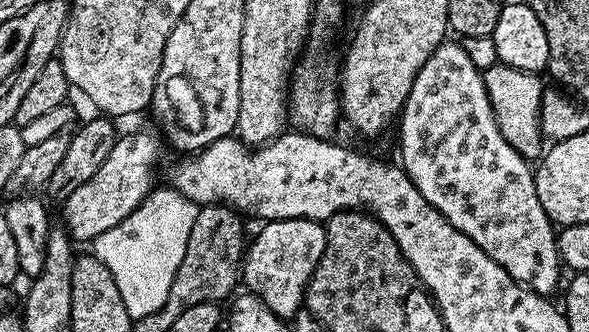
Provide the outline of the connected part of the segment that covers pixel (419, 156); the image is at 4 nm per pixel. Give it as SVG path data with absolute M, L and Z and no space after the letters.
M451 40L445 41L432 53L430 60L426 60L426 64L422 64L418 76L412 82L408 98L404 102L404 109L398 118L398 126L399 122L400 154L404 157L402 169L408 175L408 179L418 188L418 192L422 192L422 196L443 218L450 224L454 224L454 228L458 228L458 232L470 236L470 240L474 240L474 244L478 244L478 248L482 248L482 252L486 252L486 256L490 256L492 260L498 263L515 282L524 283L529 290L535 290L537 294L551 295L550 292L556 286L560 268L562 270L557 231L554 229L553 222L548 219L546 212L542 208L542 200L538 200L534 170L530 165L529 159L523 158L502 136L496 124L496 117L492 115L492 105L488 99L488 93L485 92L484 75L477 70L474 64L470 64L463 45L456 43L455 46Z

